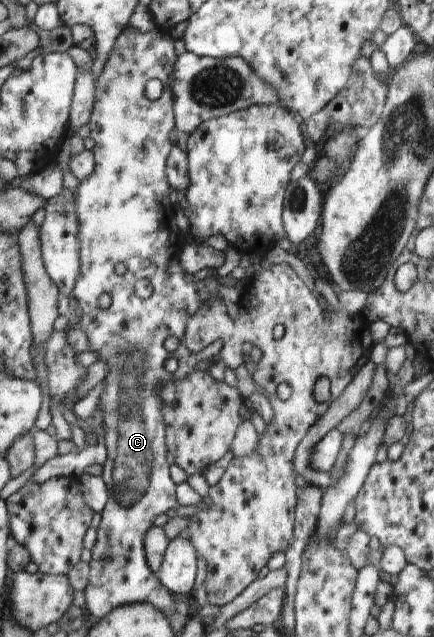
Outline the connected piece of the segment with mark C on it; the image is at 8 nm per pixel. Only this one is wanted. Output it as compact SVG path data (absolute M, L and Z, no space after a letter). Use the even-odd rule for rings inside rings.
M128 25L115 42L101 74L97 76L95 86L95 103L90 115L90 138L95 141L95 169L89 178L81 180L77 188L72 190L75 202L75 214L79 222L78 238L80 246L80 272L73 288L71 299L80 314L79 328L87 334L89 350L97 352L99 362L107 364L108 374L104 379L105 388L99 395L99 410L103 412L103 440L107 450L107 461L102 466L101 478L105 482L112 500L107 502L103 510L101 524L97 528L97 542L91 550L89 567L89 584L84 589L84 609L93 620L107 616L113 608L125 604L147 602L159 612L168 616L174 613L176 602L174 595L158 580L149 569L144 539L147 530L160 514L166 514L171 508L177 508L176 485L170 475L170 466L166 460L167 426L163 417L162 389L174 382L181 382L201 361L209 361L221 353L224 343L219 339L200 352L190 352L183 342L187 322L207 306L209 298L219 298L221 302L239 303L242 284L227 287L214 277L194 280L193 274L185 273L180 264L180 255L184 248L184 240L179 237L182 232L177 226L175 200L178 198L167 182L167 158L171 148L176 145L174 138L175 116L173 111L173 94L171 94L171 77L175 70L177 54L175 39L170 32L158 27L142 32ZM151 79L159 79L163 83L163 93L157 100L149 100L145 95L146 84ZM126 265L125 274L118 275L115 266ZM147 279L153 287L151 296L146 299L135 295L135 283ZM107 293L112 297L109 308L99 306L99 297ZM167 337L178 337L179 346L173 352L165 350ZM175 358L179 368L173 374L165 371L165 361Z

